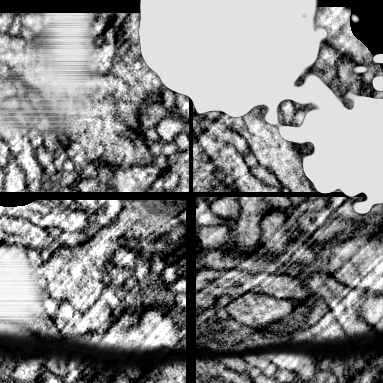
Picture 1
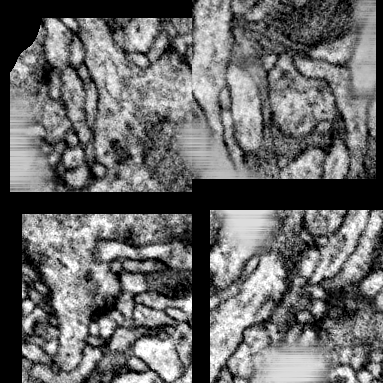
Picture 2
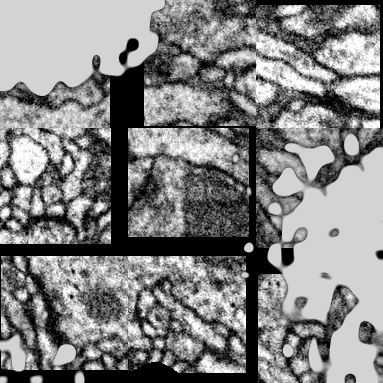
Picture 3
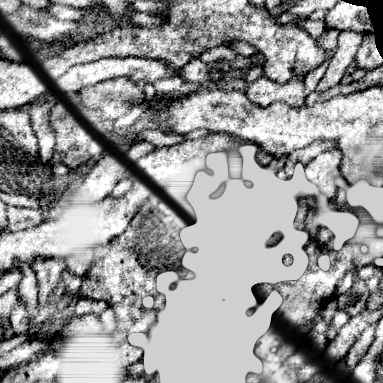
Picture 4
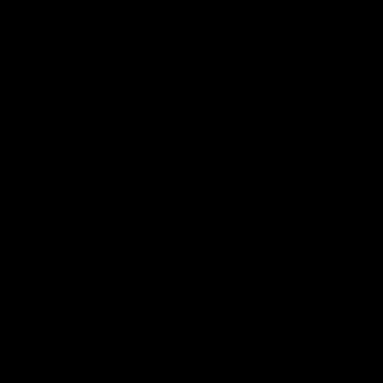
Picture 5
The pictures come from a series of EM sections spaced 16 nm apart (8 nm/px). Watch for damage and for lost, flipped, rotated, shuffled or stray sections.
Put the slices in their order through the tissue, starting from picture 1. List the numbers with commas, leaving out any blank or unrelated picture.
1, 2, 4, 3

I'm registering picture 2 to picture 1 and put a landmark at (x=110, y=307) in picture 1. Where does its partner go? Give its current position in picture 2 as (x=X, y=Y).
(x=266, y=332)

